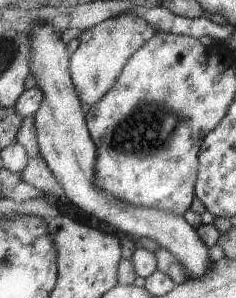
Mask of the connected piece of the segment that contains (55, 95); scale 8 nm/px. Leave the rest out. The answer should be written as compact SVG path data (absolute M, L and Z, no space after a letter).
M46 22L38 24L28 35L30 35L31 39L31 56L29 59L31 62L31 73L35 78L36 85L42 90L42 93L44 93L44 99L40 109L34 115L35 133L37 134L41 156L46 160L46 163L54 172L60 185L64 188L67 199L86 213L90 213L98 219L113 225L118 231L128 233L128 235L132 235L134 238L149 237L156 241L160 247L169 249L180 260L180 263L186 271L185 276L187 279L193 280L207 274L215 264L210 261L210 255L208 255L209 247L206 245L206 242L199 237L198 230L195 226L190 225L184 216L126 203L106 193L96 185L95 171L98 146L92 139L87 124L87 112L86 109L84 109L83 102L76 91L75 82L71 76L71 55L70 51L68 51L68 45L62 41L61 32L53 25L47 24Z

